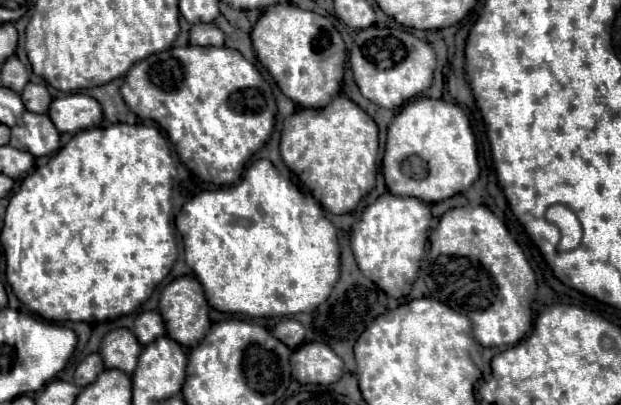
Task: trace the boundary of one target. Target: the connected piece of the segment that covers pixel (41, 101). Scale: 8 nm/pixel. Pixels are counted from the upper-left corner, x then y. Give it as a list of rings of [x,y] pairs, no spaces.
[[[27,83],[21,93],[21,99],[23,99],[27,111],[31,111],[31,113],[47,113],[49,105],[51,105],[51,95],[45,85]]]

